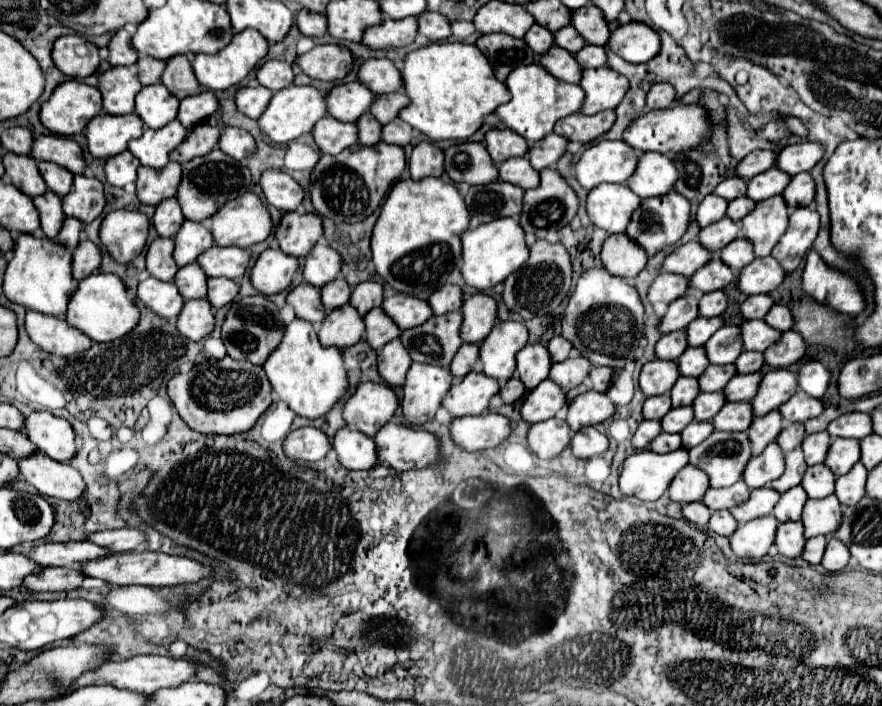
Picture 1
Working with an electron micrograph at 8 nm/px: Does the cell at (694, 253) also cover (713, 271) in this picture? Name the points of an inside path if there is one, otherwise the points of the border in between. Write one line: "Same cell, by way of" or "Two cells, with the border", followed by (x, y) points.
Two cells, with the border (690, 278), (692, 277), (692, 274), (695, 274), (701, 267), (704, 267), (709, 261), (712, 261), (712, 258), (716, 256)

